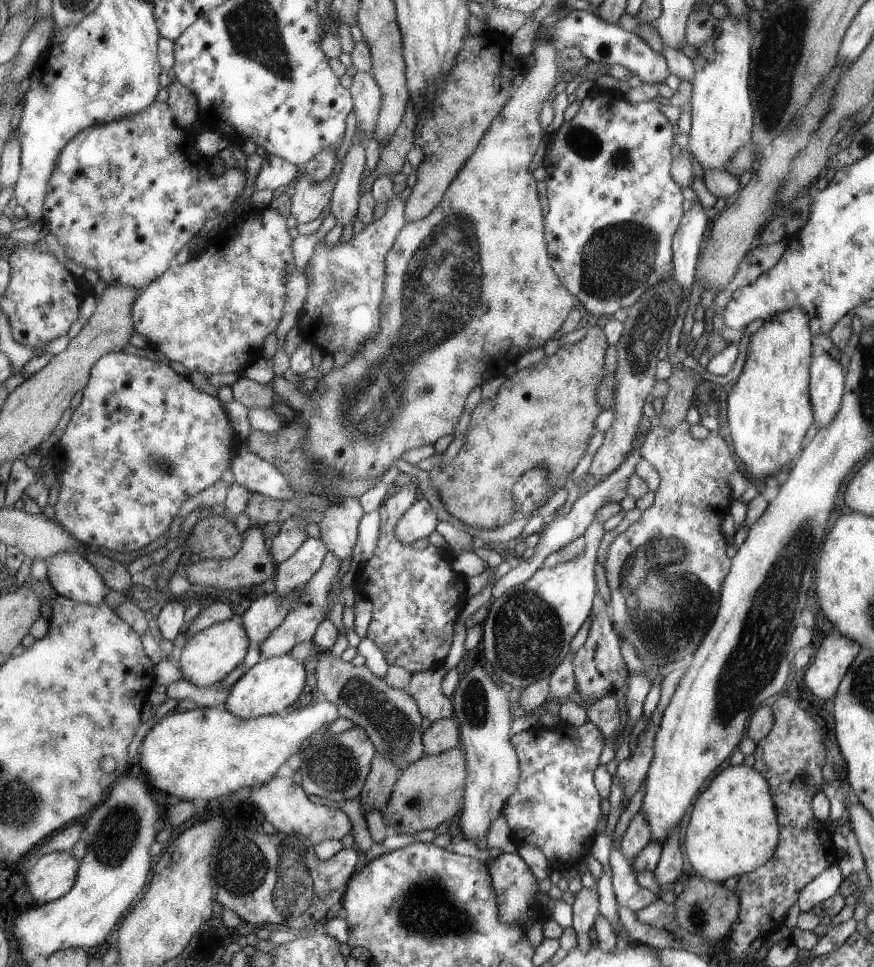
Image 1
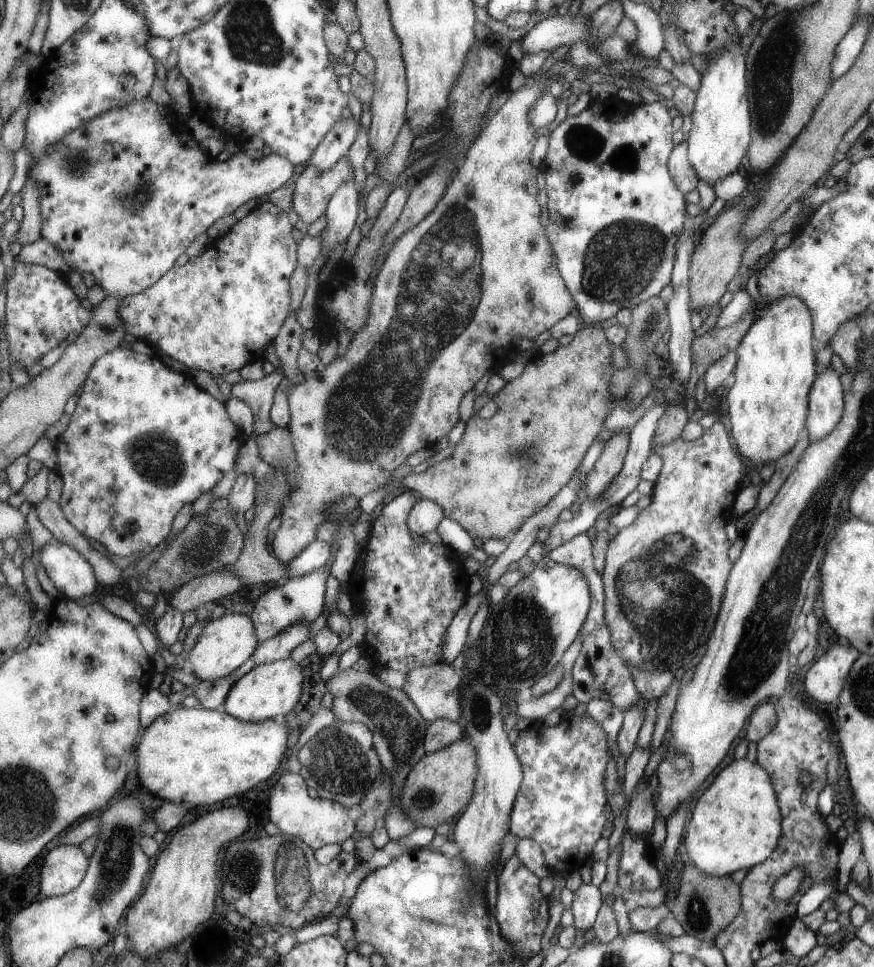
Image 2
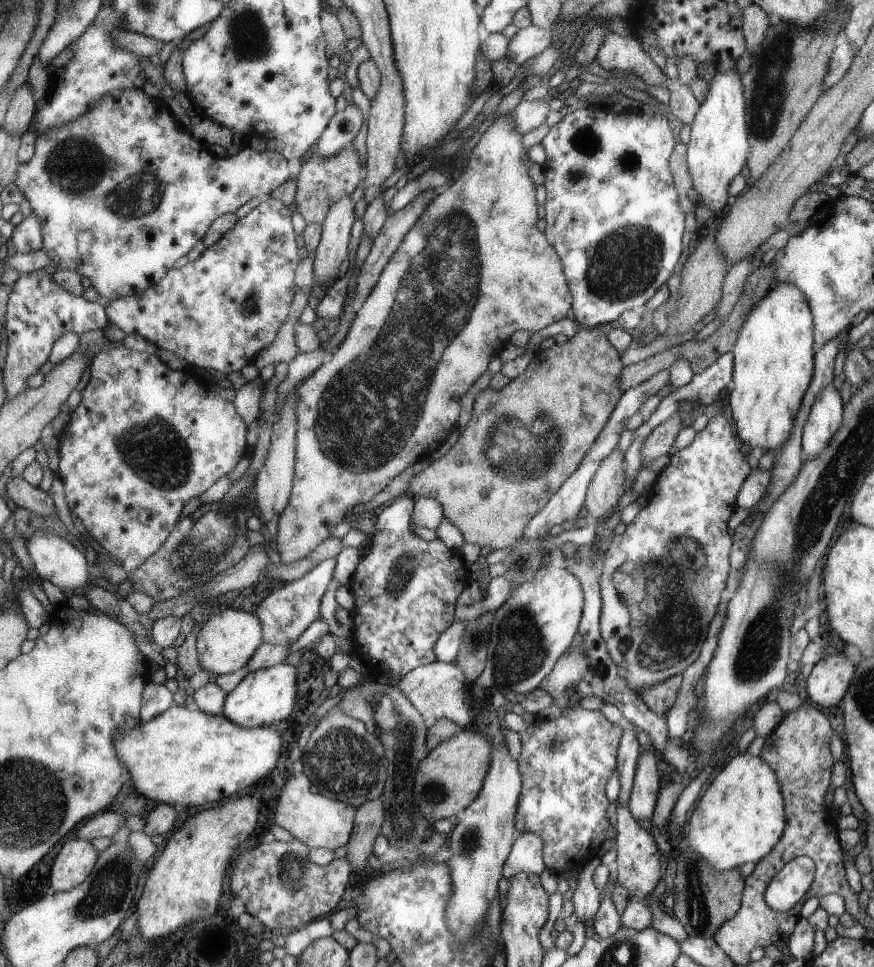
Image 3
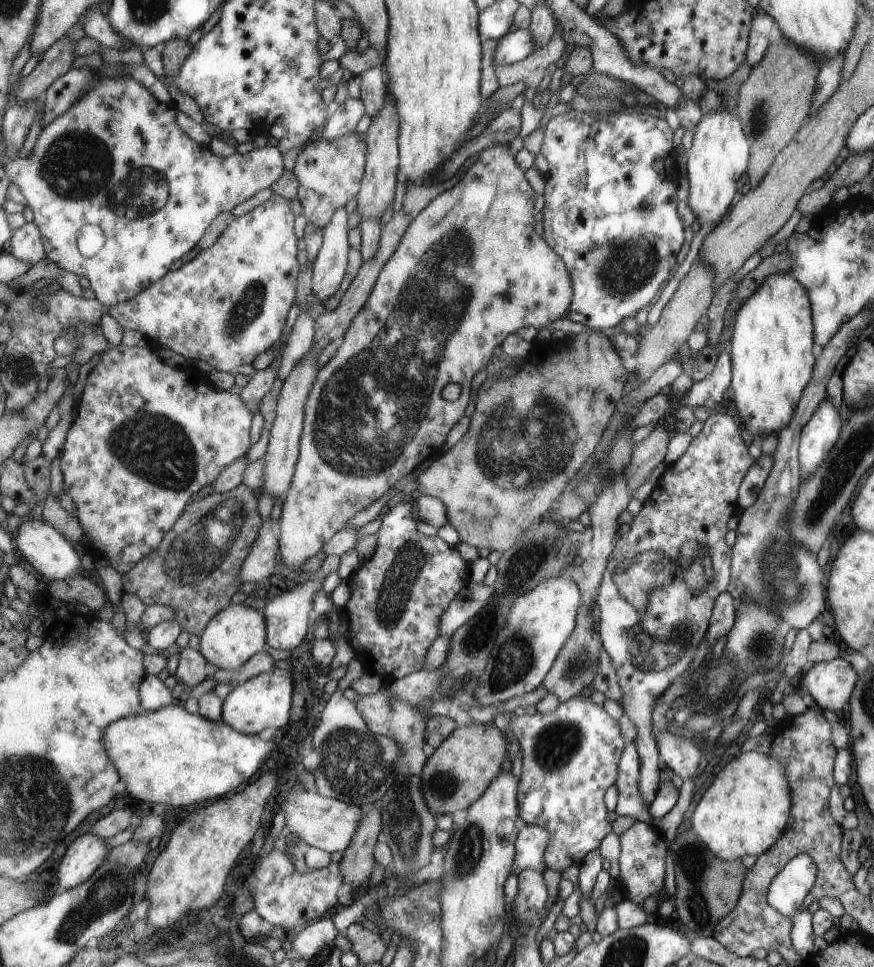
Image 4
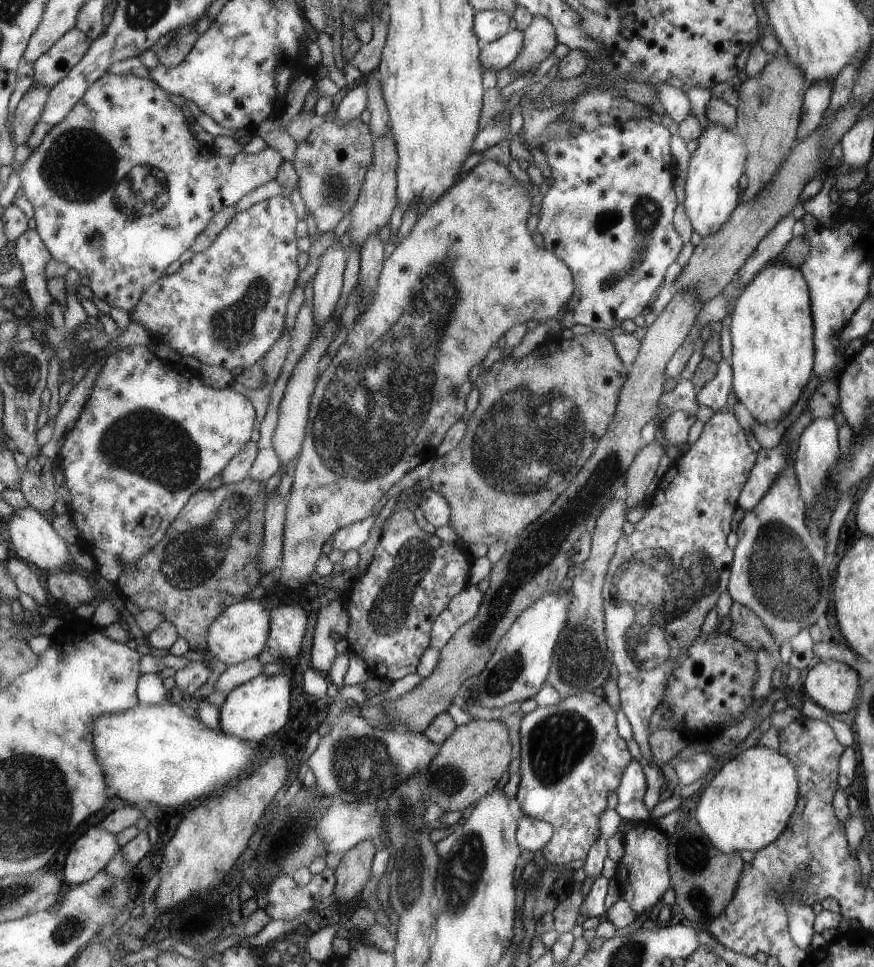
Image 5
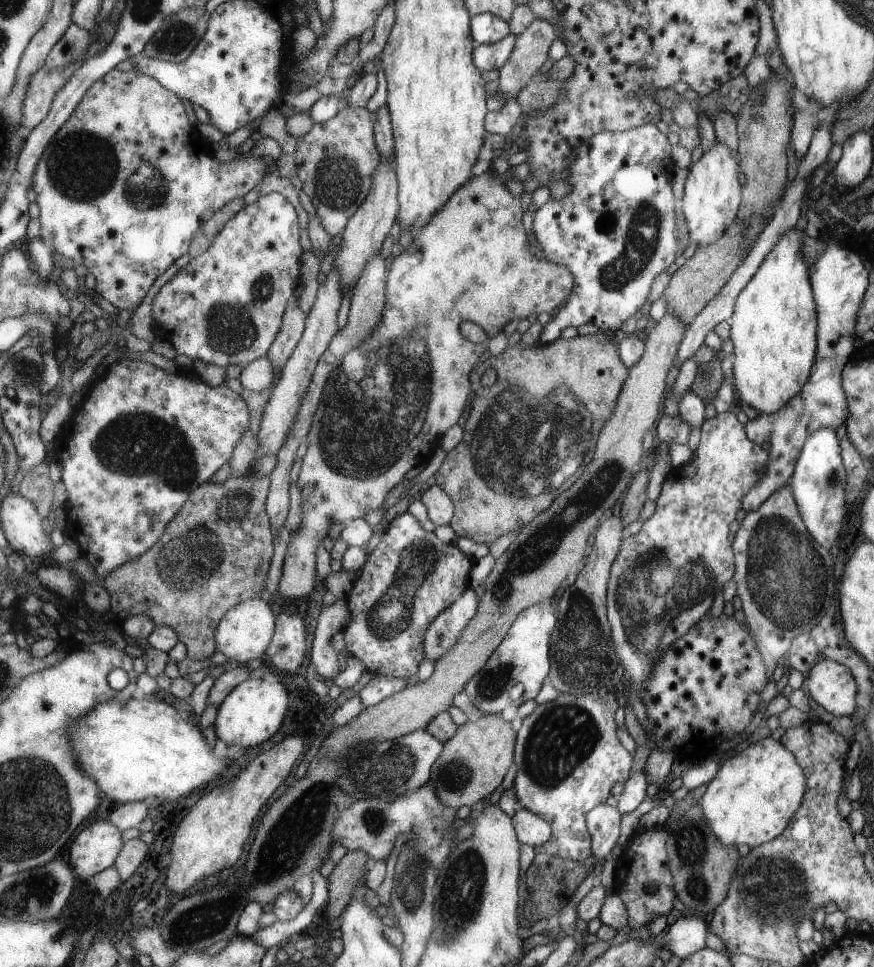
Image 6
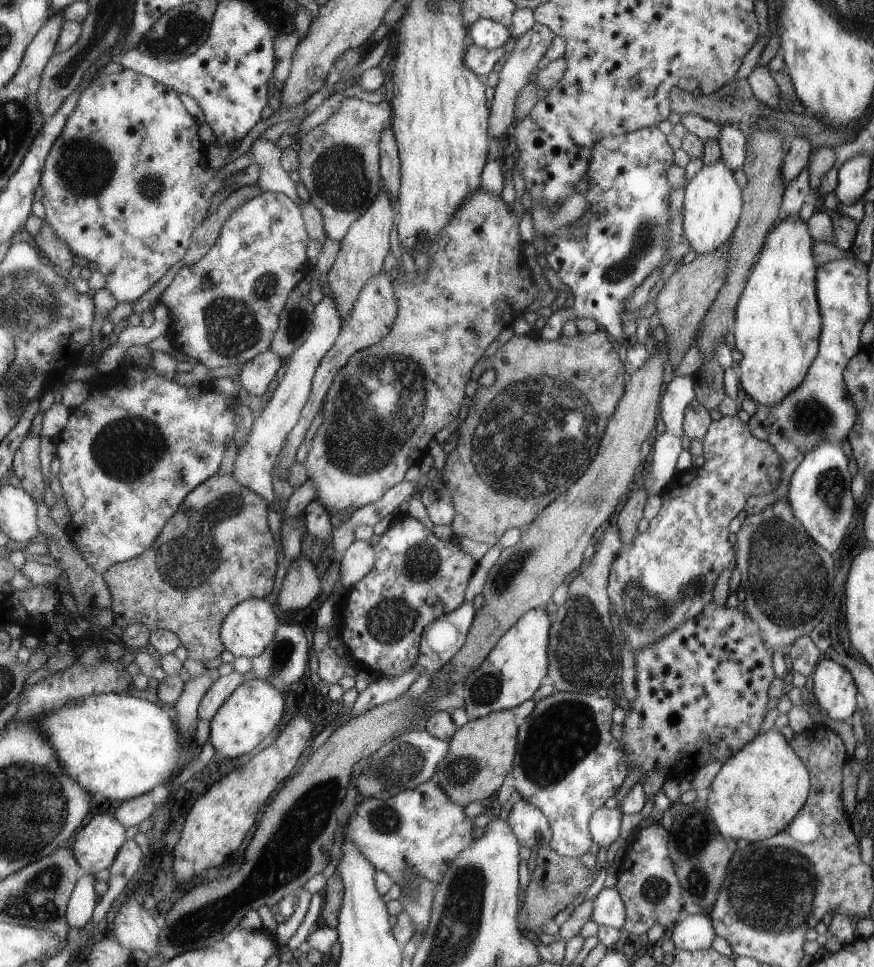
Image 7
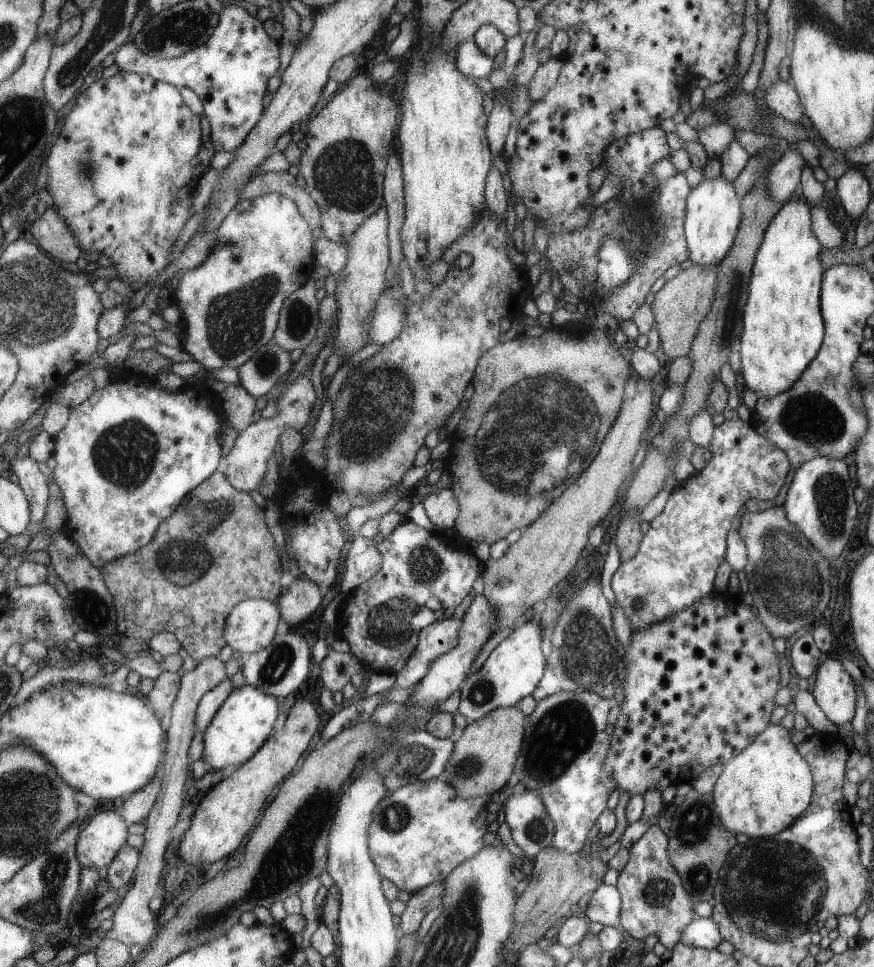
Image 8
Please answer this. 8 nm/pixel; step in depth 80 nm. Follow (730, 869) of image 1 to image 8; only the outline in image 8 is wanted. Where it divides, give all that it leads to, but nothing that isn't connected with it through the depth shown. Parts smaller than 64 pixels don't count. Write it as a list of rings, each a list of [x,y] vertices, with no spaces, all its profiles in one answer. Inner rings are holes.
[[[779,723],[767,726],[741,753],[727,761],[711,796],[724,829],[751,838],[772,838],[793,824],[813,797],[813,771]]]

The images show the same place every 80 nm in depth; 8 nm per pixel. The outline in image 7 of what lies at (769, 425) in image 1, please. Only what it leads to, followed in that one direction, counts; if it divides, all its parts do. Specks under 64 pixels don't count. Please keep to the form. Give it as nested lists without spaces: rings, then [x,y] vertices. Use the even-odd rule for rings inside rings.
[[[798,212],[795,214],[788,214],[785,218],[777,220],[770,228],[770,232],[766,234],[765,241],[762,244],[761,252],[758,256],[758,261],[755,262],[754,268],[751,269],[750,277],[747,278],[747,284],[738,298],[738,304],[734,310],[733,326],[734,346],[737,351],[735,358],[737,358],[739,366],[738,384],[741,386],[741,391],[744,391],[746,396],[751,398],[756,405],[765,405],[767,408],[769,405],[781,401],[787,393],[790,393],[805,378],[807,369],[810,368],[811,361],[815,358],[815,352],[817,352],[818,349],[819,333],[821,330],[821,319],[817,298],[815,298],[815,273],[817,263],[815,263],[815,258],[812,254],[813,246],[814,241],[807,232],[806,222],[799,217]]]

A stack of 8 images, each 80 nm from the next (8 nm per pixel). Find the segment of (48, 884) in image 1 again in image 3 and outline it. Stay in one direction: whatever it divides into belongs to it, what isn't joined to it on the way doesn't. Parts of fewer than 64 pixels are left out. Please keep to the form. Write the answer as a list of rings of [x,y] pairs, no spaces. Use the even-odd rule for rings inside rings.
[[[81,838],[67,841],[58,851],[51,866],[51,892],[67,893],[87,881],[95,869],[99,850]]]

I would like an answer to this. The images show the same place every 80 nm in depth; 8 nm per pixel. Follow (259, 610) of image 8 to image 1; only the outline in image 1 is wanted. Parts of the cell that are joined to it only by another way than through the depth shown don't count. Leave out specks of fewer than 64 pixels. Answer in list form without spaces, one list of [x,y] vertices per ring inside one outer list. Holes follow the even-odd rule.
[[[235,615],[229,620],[215,623],[187,640],[180,654],[179,670],[183,678],[194,685],[208,687],[219,683],[229,672],[237,669],[245,660],[249,648],[253,648],[253,642],[246,631],[246,626],[241,622],[241,616]]]

